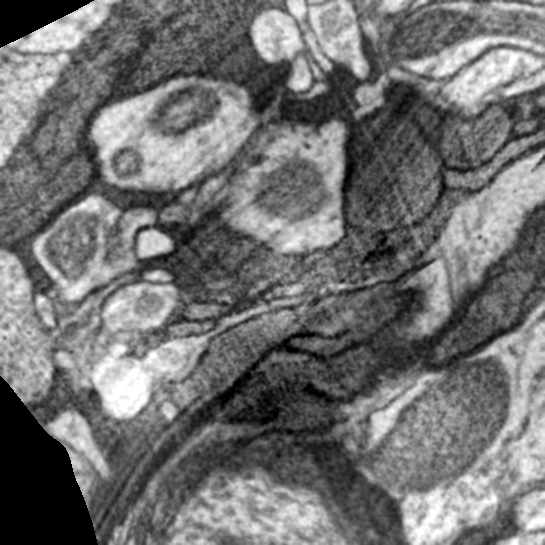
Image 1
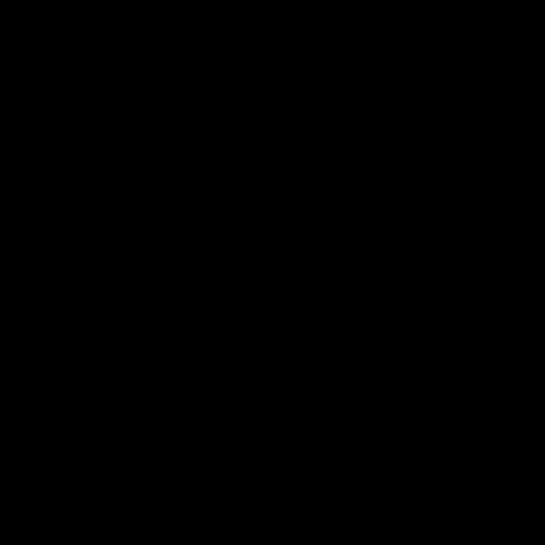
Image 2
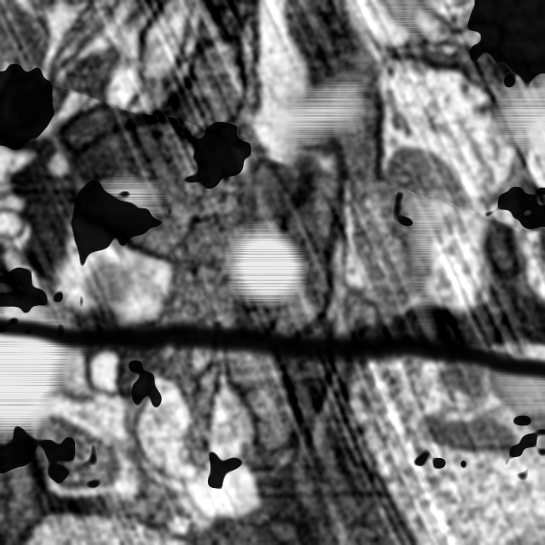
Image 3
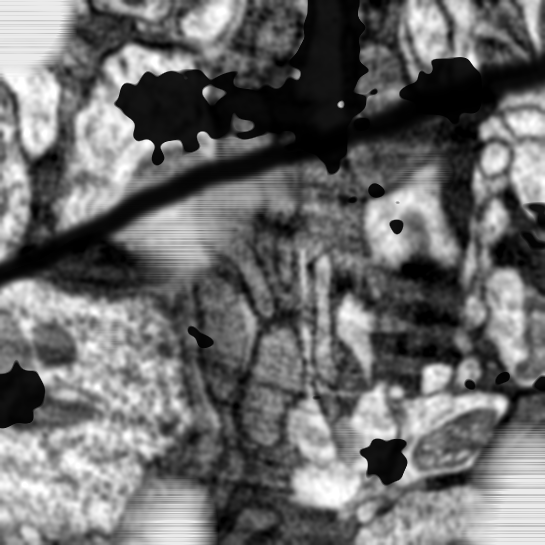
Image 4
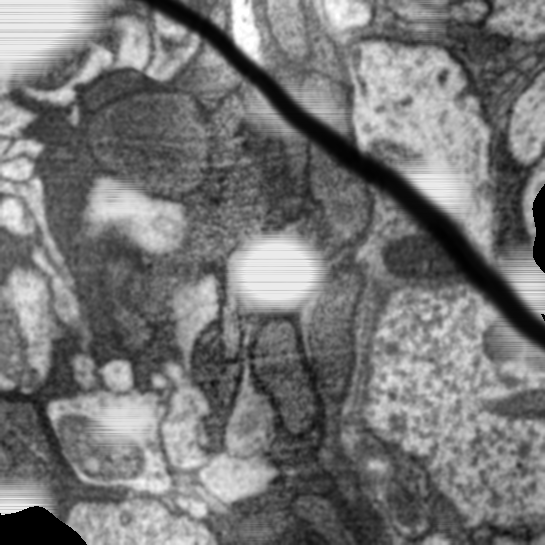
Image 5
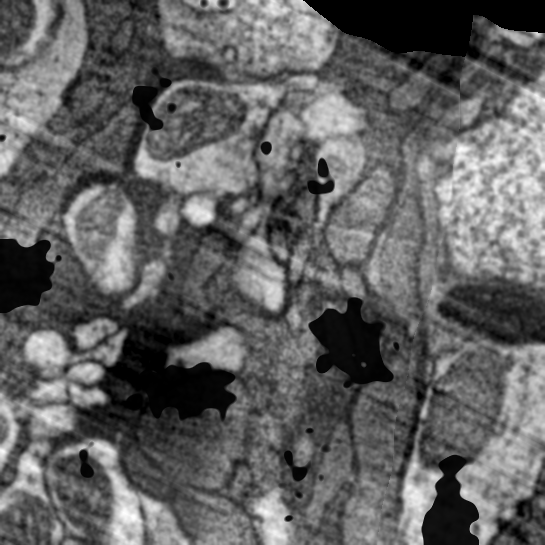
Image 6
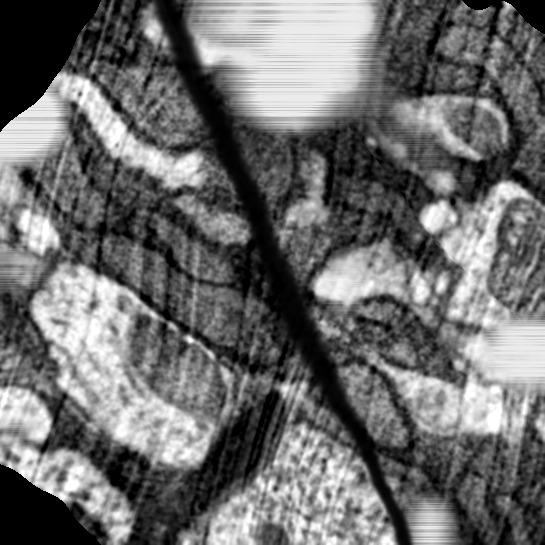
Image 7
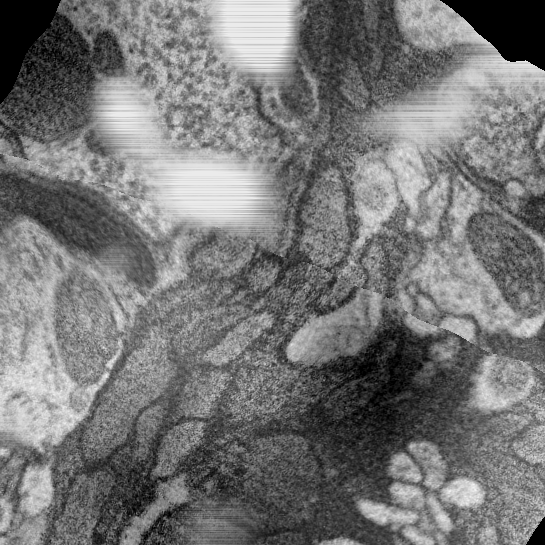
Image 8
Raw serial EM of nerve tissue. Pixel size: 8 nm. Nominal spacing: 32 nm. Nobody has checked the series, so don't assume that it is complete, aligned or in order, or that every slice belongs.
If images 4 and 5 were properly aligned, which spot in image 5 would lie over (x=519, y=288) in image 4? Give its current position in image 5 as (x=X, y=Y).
(x=13, y=284)

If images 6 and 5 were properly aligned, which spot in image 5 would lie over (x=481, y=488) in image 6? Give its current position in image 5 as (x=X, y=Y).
(x=435, y=128)

